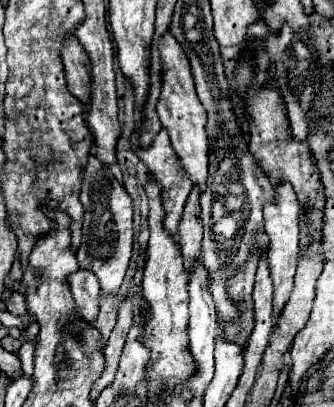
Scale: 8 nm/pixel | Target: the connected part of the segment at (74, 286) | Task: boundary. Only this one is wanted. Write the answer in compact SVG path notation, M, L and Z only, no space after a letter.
M80 269L72 273L72 277L68 277L68 285L76 303L76 313L86 323L92 323L98 315L98 297L100 297L100 285L96 277Z

